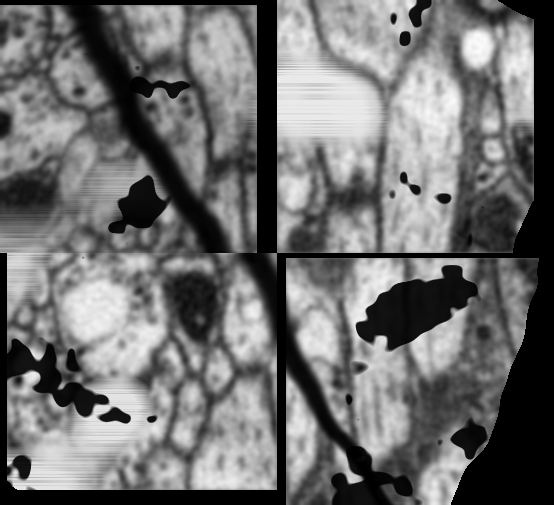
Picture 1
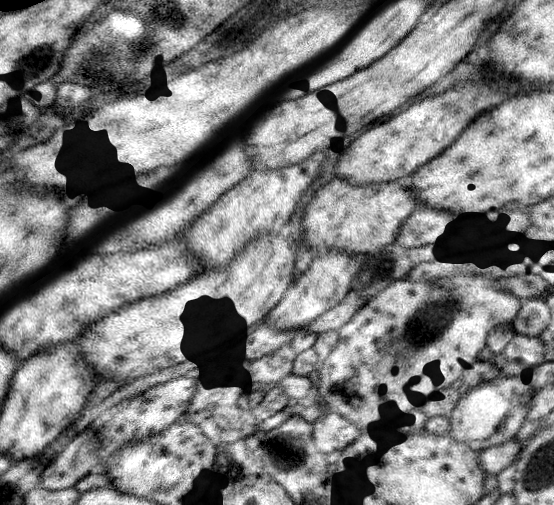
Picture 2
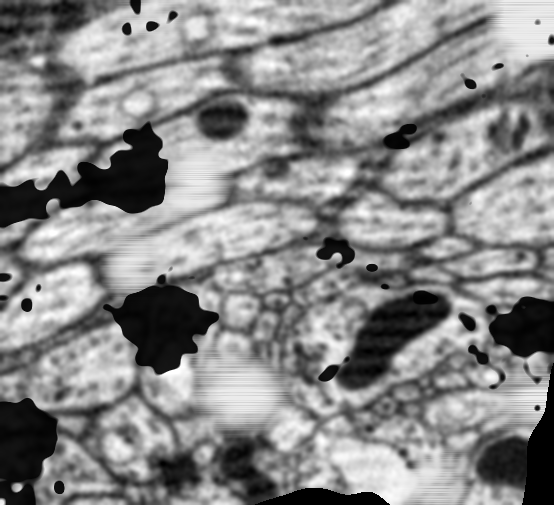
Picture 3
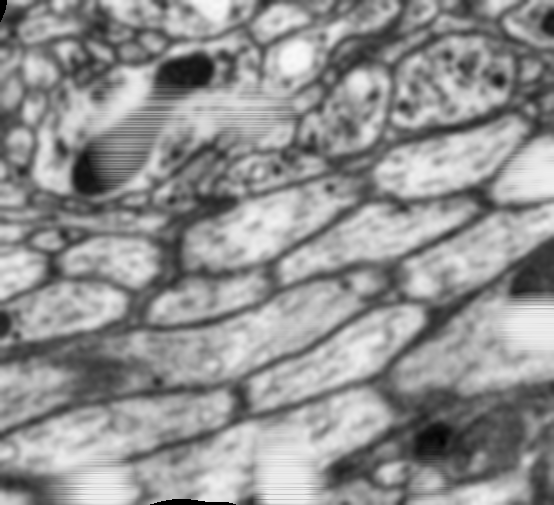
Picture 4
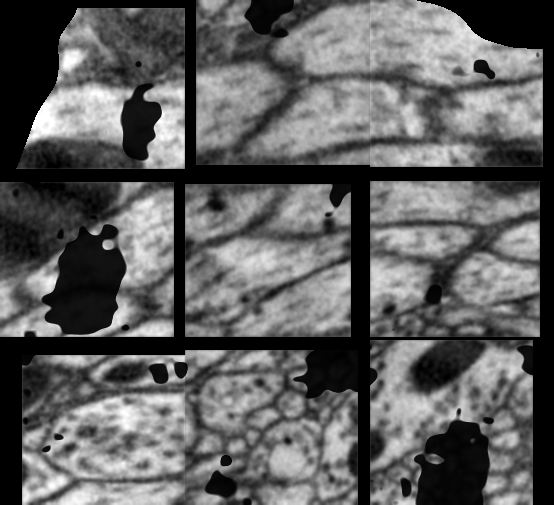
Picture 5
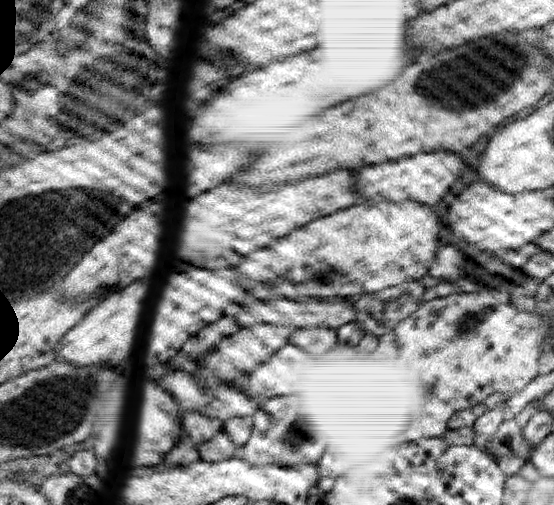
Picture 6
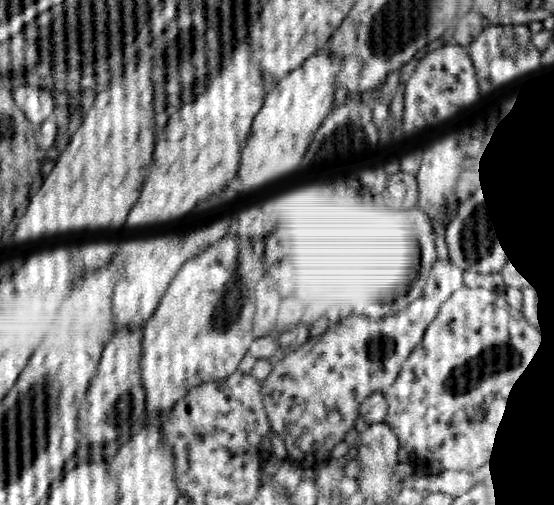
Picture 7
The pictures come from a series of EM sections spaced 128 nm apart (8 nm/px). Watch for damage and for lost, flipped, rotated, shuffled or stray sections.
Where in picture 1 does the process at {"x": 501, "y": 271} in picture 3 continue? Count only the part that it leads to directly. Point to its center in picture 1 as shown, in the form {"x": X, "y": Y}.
{"x": 187, "y": 427}

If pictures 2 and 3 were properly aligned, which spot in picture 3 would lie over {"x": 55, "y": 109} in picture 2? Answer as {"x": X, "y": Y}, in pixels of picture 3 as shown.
{"x": 67, "y": 3}

